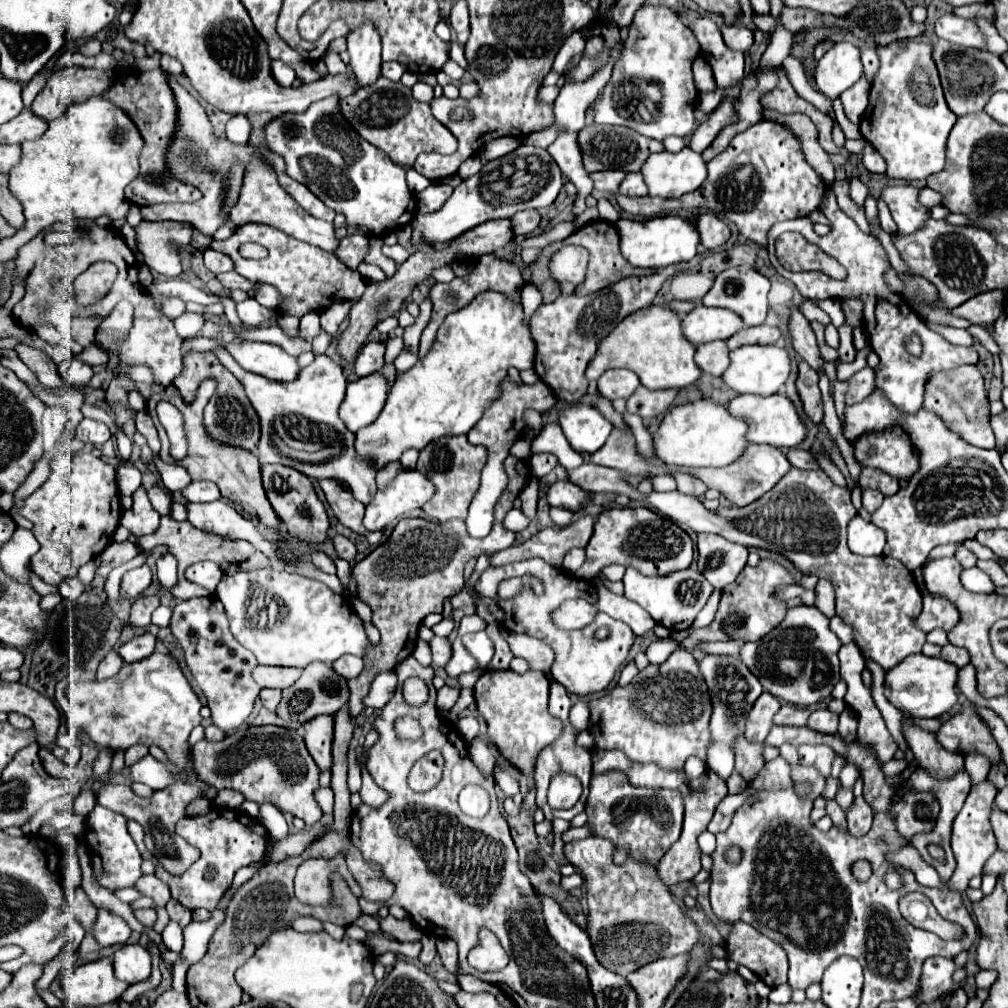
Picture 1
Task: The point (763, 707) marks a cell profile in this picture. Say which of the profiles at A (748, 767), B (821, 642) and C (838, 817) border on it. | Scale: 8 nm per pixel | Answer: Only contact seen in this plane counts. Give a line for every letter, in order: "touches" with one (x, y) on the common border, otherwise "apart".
A: touches (752, 741)
B: touches (773, 695)
C: apart

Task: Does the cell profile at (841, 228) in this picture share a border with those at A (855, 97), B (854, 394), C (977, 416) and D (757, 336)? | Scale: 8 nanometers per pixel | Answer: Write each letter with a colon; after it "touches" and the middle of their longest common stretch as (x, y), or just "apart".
A: apart
B: touches (873, 379)
C: touches (931, 375)
D: apart

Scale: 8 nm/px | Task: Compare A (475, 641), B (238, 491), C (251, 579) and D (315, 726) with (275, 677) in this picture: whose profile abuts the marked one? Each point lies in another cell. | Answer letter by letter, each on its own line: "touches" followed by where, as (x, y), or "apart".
A: apart
B: apart
C: touches (280, 666)
D: apart

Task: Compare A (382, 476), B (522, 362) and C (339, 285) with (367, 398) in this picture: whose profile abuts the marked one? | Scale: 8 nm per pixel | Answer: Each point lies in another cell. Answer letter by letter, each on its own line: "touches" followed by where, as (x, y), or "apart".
A: apart
B: touches (378, 415)
C: apart

